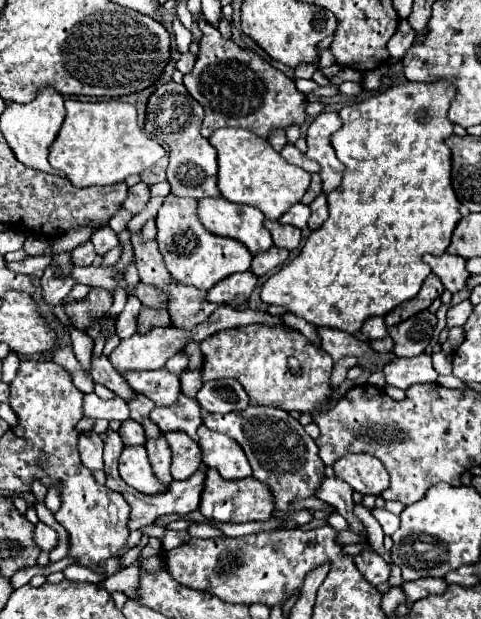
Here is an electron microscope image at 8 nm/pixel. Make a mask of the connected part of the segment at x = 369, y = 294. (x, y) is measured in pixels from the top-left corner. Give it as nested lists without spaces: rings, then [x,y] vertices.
[[[440,78],[434,82],[422,82],[422,84],[412,84],[412,82],[402,82],[396,86],[390,86],[388,90],[380,92],[378,96],[370,96],[362,102],[350,104],[346,108],[340,110],[340,118],[342,118],[342,128],[338,132],[332,134],[332,146],[336,150],[336,156],[340,158],[340,162],[344,162],[346,170],[344,170],[344,178],[342,184],[332,190],[332,194],[328,194],[328,212],[330,218],[310,234],[310,238],[306,240],[300,256],[296,256],[290,264],[286,264],[280,272],[276,272],[274,276],[270,276],[264,286],[262,286],[262,302],[266,304],[276,304],[276,306],[284,306],[288,308],[292,314],[308,320],[314,326],[328,326],[328,328],[338,328],[344,330],[348,334],[354,334],[360,330],[360,326],[364,324],[366,318],[370,316],[386,316],[390,310],[394,310],[394,306],[414,298],[422,286],[422,282],[428,278],[430,274],[430,266],[426,262],[422,262],[422,256],[428,254],[444,254],[450,244],[450,236],[452,230],[456,228],[460,216],[460,202],[454,194],[452,188],[452,152],[446,146],[446,140],[452,136],[452,122],[446,118],[446,112],[450,108],[450,102],[454,100],[456,88],[452,86],[452,82]]]

